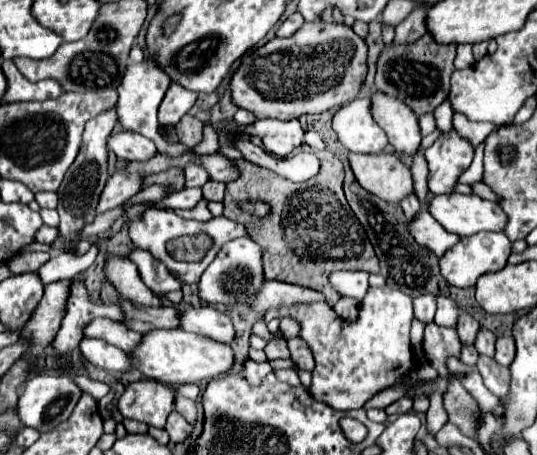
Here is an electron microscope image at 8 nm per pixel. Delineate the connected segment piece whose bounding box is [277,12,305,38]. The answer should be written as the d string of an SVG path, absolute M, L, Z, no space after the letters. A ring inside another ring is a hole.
M295 12L295 14L291 14L283 24L281 24L281 28L277 30L277 36L281 36L281 38L287 38L287 36L291 36L291 34L295 34L299 28L301 28L301 24L303 24L305 20L303 20L303 16L299 14L299 12Z

